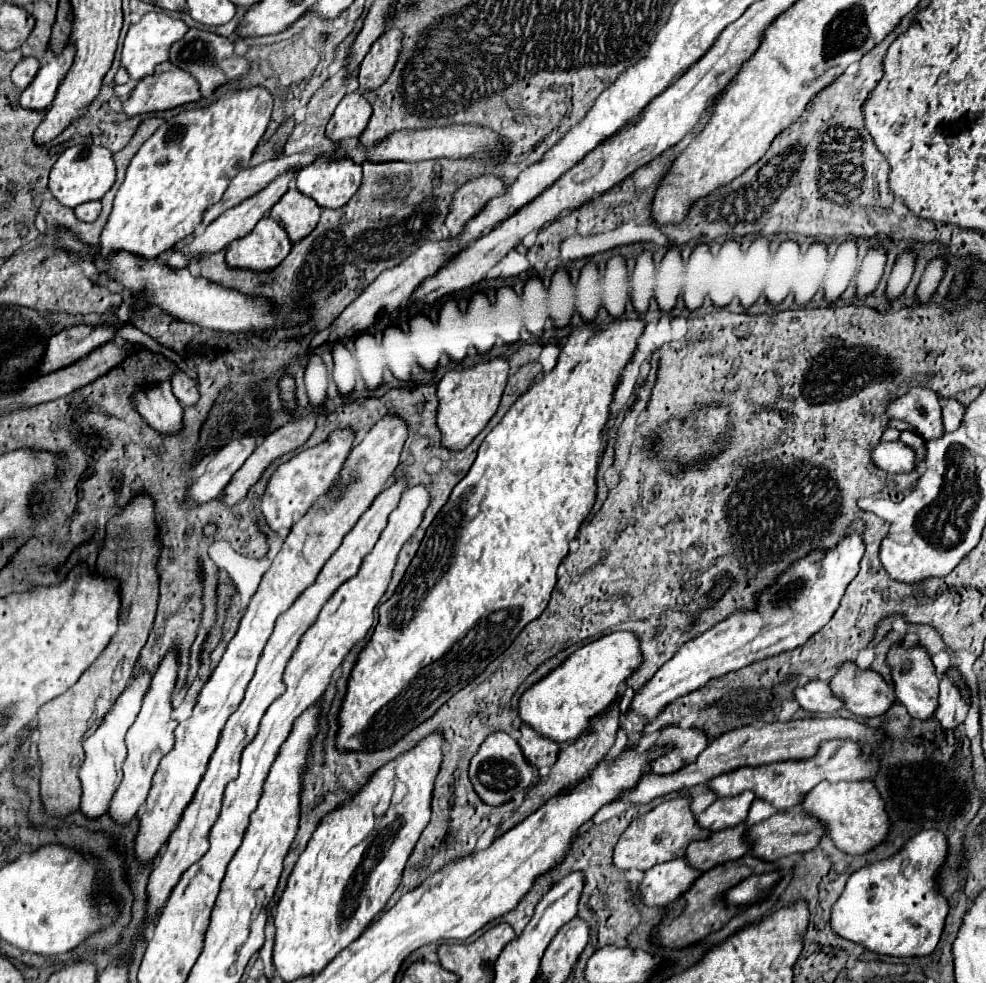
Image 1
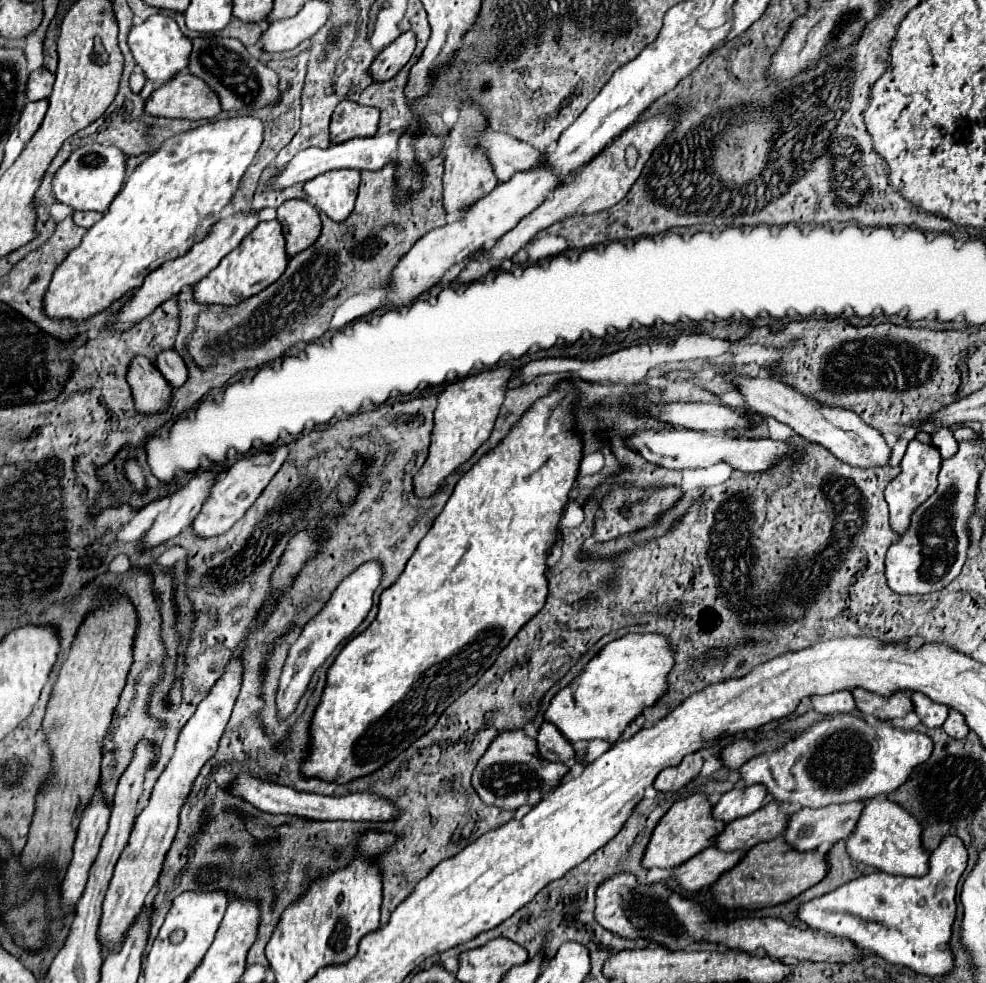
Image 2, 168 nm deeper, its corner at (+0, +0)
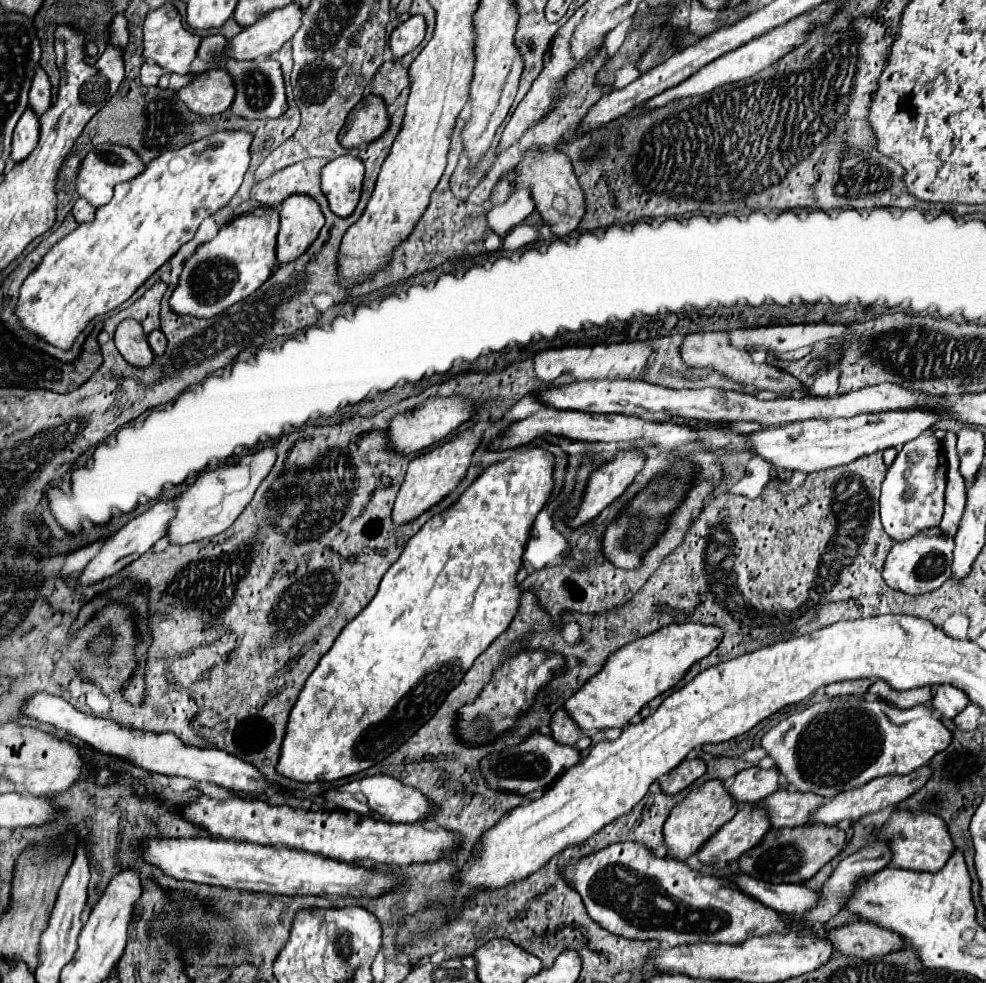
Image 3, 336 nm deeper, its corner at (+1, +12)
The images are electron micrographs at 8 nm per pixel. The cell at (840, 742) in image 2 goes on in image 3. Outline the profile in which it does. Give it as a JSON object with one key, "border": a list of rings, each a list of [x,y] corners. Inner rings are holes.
{"border":[[[842,696],[812,704],[806,710],[794,712],[786,720],[778,722],[768,734],[762,736],[760,746],[776,762],[776,768],[786,776],[790,786],[800,792],[814,792],[824,798],[832,798],[838,792],[858,788],[874,778],[888,774],[910,774],[916,768],[928,764],[928,760],[942,752],[950,744],[950,732],[928,706],[914,706],[908,710],[894,708],[882,700],[868,702],[862,696]]]}

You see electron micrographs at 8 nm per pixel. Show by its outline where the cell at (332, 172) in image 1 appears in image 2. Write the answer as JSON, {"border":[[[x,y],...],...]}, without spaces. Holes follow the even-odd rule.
{"border":[[[331,170],[305,186],[305,194],[309,202],[313,202],[319,210],[323,210],[331,220],[343,222],[353,212],[357,188],[359,188],[359,172],[357,170]]]}

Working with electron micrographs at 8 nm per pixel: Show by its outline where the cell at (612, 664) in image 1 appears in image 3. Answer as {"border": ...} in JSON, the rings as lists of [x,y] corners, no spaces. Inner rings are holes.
{"border":[[[670,624],[648,636],[642,636],[614,650],[606,658],[600,672],[596,672],[566,700],[564,710],[584,732],[622,728],[640,712],[644,704],[676,686],[676,682],[694,662],[708,656],[718,646],[720,638],[720,628],[704,624]]]}

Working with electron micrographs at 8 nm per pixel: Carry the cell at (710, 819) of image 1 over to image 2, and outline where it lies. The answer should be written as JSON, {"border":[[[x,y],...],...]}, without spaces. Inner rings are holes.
{"border":[[[753,784],[747,788],[733,788],[725,792],[719,804],[713,810],[713,816],[723,822],[733,822],[735,818],[743,818],[749,812],[755,812],[763,806],[767,796],[767,788],[763,784]]]}

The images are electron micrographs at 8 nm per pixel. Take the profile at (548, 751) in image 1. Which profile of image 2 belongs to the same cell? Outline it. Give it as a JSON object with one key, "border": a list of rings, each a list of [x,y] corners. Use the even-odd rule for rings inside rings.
{"border":[[[543,722],[537,736],[537,744],[539,744],[541,756],[549,762],[567,762],[575,758],[575,750],[571,742],[551,722]]]}

